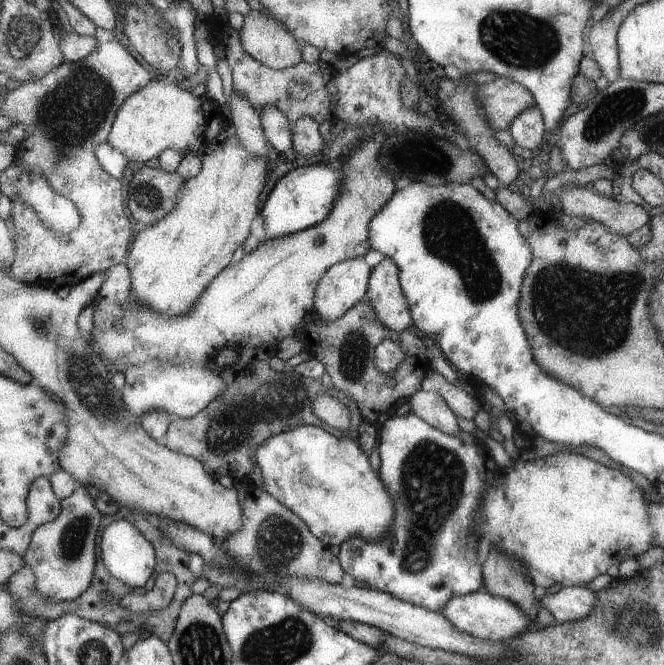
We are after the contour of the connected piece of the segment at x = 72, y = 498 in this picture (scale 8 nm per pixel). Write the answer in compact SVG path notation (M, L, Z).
M77 485L76 489L61 500L61 514L49 523L43 524L33 532L32 544L23 554L25 565L30 565L36 575L37 591L51 601L71 601L77 599L80 594L90 586L93 579L96 562L96 532L100 526L100 509L96 505L93 495L86 486Z

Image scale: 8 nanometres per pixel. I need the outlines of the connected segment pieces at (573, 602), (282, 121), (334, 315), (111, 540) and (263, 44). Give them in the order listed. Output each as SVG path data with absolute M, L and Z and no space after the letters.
M563 586L559 592L545 595L541 606L547 608L558 623L585 619L597 605L595 592L586 586Z
M270 105L261 112L261 123L265 137L280 152L293 149L293 127L289 117L278 107Z
M362 257L348 259L330 267L317 284L314 304L316 319L340 319L349 308L365 299L373 268Z
M124 518L111 522L103 531L101 538L101 555L106 568L122 582L134 588L142 588L156 566L154 548L136 528L130 528L130 522Z
M252 9L239 31L245 51L270 68L283 69L302 62L302 42L281 21L262 11Z

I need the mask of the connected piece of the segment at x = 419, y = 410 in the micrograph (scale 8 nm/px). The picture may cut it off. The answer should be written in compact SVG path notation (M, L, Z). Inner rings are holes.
M419 390L415 392L408 402L411 410L430 426L456 436L461 432L458 427L458 418L446 404L444 397L436 391Z

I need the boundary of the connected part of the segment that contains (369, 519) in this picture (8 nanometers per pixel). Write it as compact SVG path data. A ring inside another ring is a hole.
M300 425L296 428L291 428L276 435L269 436L264 443L258 447L258 466L260 466L264 477L264 491L270 493L276 500L286 505L286 508L293 509L302 520L312 529L314 536L322 539L327 545L331 547L335 544L341 546L349 536L360 535L364 540L377 541L393 530L393 524L396 522L396 501L393 500L392 493L389 492L388 486L380 477L380 472L374 472L370 466L369 456L367 456L361 449L360 444L354 438L348 437L338 438L334 432L316 425Z

